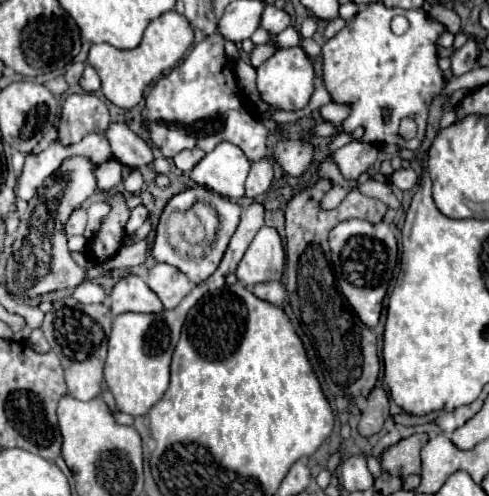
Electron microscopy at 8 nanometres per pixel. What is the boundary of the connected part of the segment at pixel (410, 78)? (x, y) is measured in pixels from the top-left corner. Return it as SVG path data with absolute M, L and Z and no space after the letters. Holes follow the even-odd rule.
M375 1L371 5L365 5L357 11L357 15L347 21L347 25L331 39L325 41L321 47L323 55L323 81L333 95L335 103L345 103L351 105L351 113L347 121L341 123L341 131L353 133L357 127L363 127L365 133L361 137L363 143L379 145L379 143L395 143L401 145L409 151L417 151L425 139L425 129L427 129L427 109L431 101L441 93L443 89L443 71L439 69L439 45L437 39L445 33L445 25L441 25L437 19L429 17L423 9L395 9L395 7L385 7L383 1ZM395 15L409 17L409 29L403 35L395 35L391 31L391 19ZM383 111L389 111L389 117L383 117ZM403 117L411 117L417 123L417 137L411 141L405 141L399 137L399 121Z

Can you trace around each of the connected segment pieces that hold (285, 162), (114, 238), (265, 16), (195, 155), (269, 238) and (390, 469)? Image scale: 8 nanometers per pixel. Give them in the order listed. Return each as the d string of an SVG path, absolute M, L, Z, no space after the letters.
M291 139L277 141L273 147L273 153L275 153L275 159L281 163L283 171L293 177L303 175L311 167L313 151L301 141L291 141Z
M115 195L109 203L111 203L111 213L101 221L97 235L89 241L87 255L95 263L107 261L121 247L125 235L125 223L129 219L129 209L125 205L123 195Z
M267 5L261 13L261 27L271 33L271 35L277 35L281 33L285 27L291 25L291 19L289 15L283 11L283 9L275 9L273 5Z
M191 149L191 151L181 151L181 153L177 153L177 155L173 157L173 161L175 161L177 169L181 169L183 173L191 173L191 169L203 159L203 155L205 155L205 151L201 151L201 149Z
M261 227L237 267L239 281L245 285L279 281L283 277L283 269L285 249L277 229Z
M415 433L387 447L381 455L381 469L391 475L399 475L399 477L421 473L419 451L425 443L427 443L427 433Z

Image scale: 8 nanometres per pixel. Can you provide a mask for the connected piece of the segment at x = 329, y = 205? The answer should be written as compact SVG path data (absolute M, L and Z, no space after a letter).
M333 185L333 189L325 195L325 199L321 201L321 207L323 209L333 209L333 207L337 207L341 201L343 201L343 197L347 195L347 189L343 189L341 185Z

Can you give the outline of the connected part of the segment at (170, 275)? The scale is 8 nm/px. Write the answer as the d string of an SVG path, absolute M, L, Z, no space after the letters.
M155 263L149 269L147 285L161 299L165 309L175 309L193 287L183 271L167 263Z

